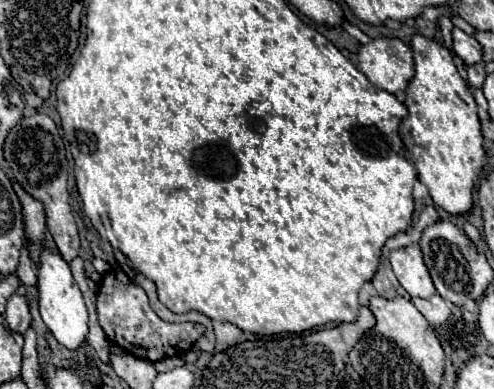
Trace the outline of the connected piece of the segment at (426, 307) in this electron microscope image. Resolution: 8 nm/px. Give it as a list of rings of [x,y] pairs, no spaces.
[[[435,294],[435,296],[431,296],[431,298],[413,298],[413,304],[417,306],[417,310],[419,310],[419,312],[429,320],[429,324],[433,324],[433,326],[445,324],[447,318],[449,318],[449,314],[451,314],[447,302],[445,302],[439,294]]]

